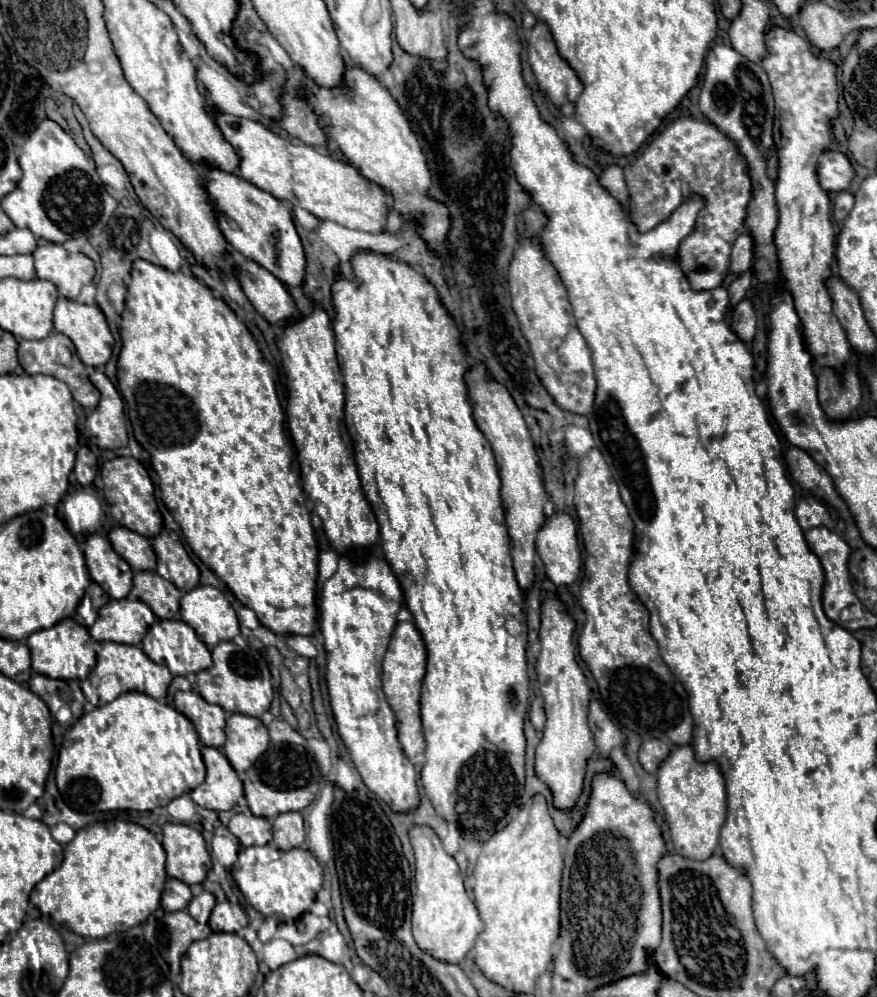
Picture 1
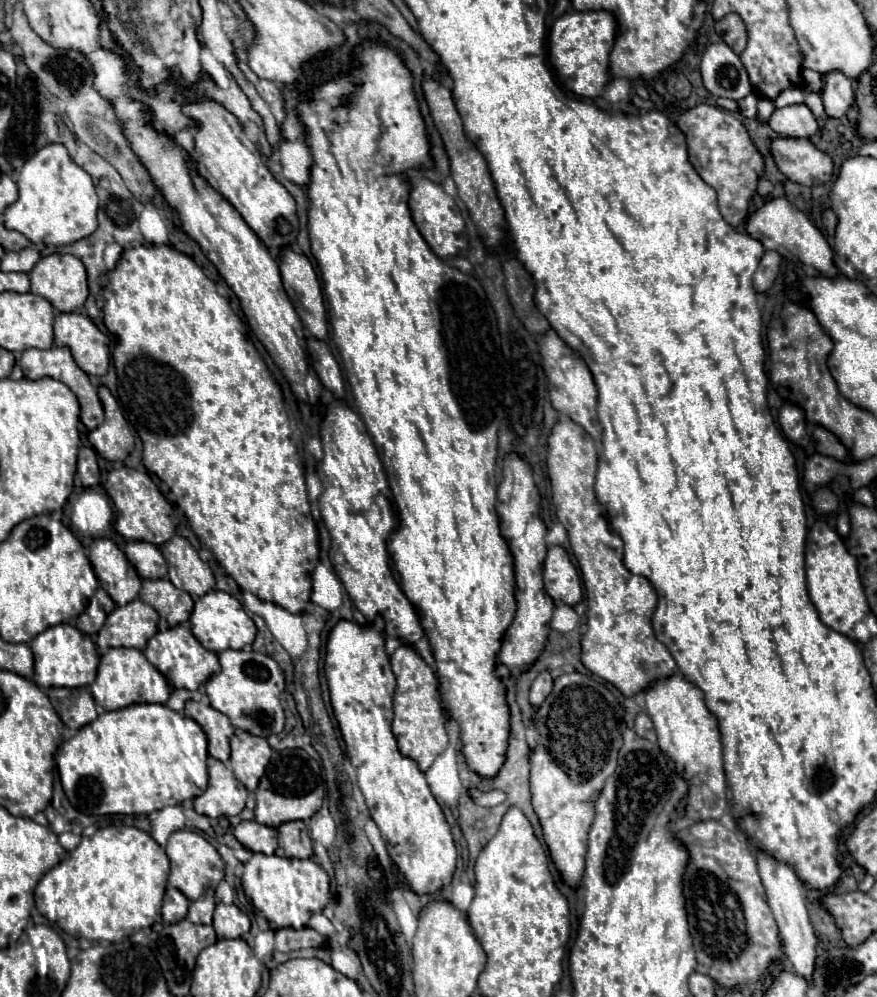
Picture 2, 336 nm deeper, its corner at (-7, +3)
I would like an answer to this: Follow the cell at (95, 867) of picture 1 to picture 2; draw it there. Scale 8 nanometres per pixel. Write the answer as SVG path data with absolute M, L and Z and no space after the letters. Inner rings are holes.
M106 826L96 830L94 836L82 836L80 846L70 852L70 858L54 866L38 882L34 890L36 908L50 920L52 926L64 930L70 936L88 938L94 942L122 942L132 932L157 922L156 914L159 913L161 920L160 908L167 888L168 872L170 860L164 848L148 832L136 826Z

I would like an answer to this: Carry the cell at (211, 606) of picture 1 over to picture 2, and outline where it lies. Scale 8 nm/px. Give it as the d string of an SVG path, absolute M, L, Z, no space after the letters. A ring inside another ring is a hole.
M210 590L208 594L200 596L194 604L194 612L190 616L190 630L196 636L196 640L212 652L222 652L228 648L240 650L246 644L252 644L254 636L256 636L256 624L252 622L252 618L246 614L244 606L230 596L228 592L222 590Z

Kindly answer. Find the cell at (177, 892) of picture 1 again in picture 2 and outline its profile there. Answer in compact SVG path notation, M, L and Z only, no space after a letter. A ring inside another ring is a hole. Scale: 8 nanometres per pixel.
M168 886L166 894L164 894L164 906L162 906L164 924L176 924L176 922L184 920L188 914L188 904L190 904L190 900L178 888Z

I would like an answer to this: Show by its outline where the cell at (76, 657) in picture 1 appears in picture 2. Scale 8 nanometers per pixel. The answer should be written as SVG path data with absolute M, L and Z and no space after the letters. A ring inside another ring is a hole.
M72 624L50 626L32 640L30 648L34 652L34 682L40 688L52 688L52 686L80 688L92 684L96 678L96 668L98 668L96 644L88 634L82 634Z

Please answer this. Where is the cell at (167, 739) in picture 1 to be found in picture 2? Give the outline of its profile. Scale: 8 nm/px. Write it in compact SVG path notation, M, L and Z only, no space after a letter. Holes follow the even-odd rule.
M132 704L104 712L94 722L82 726L76 736L64 740L56 752L56 766L62 788L70 804L82 814L150 814L164 806L182 804L206 790L208 750L206 734L192 718L180 716L164 704Z

